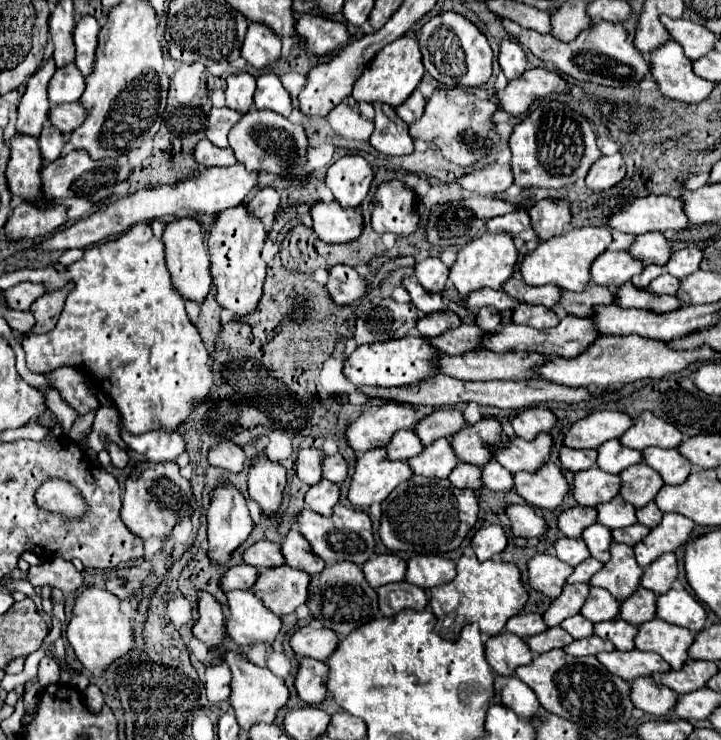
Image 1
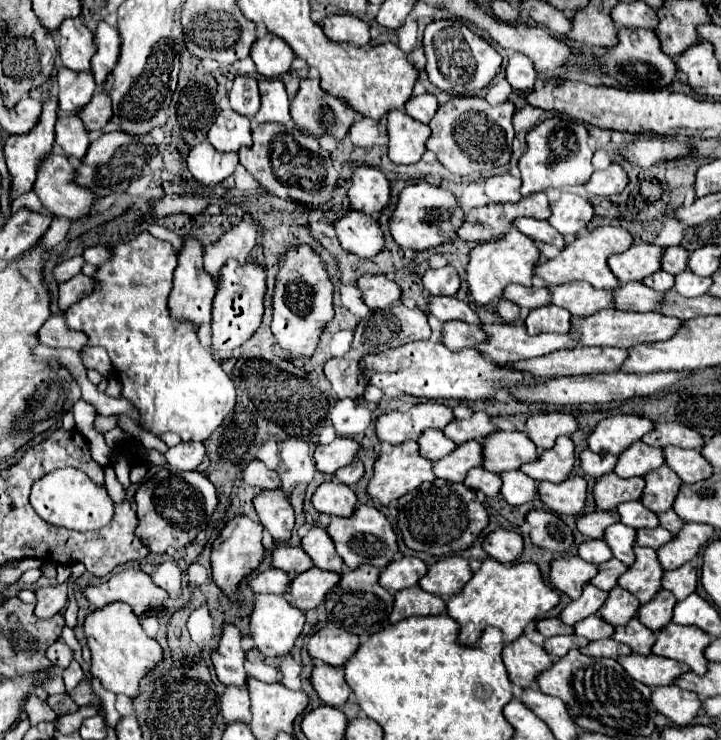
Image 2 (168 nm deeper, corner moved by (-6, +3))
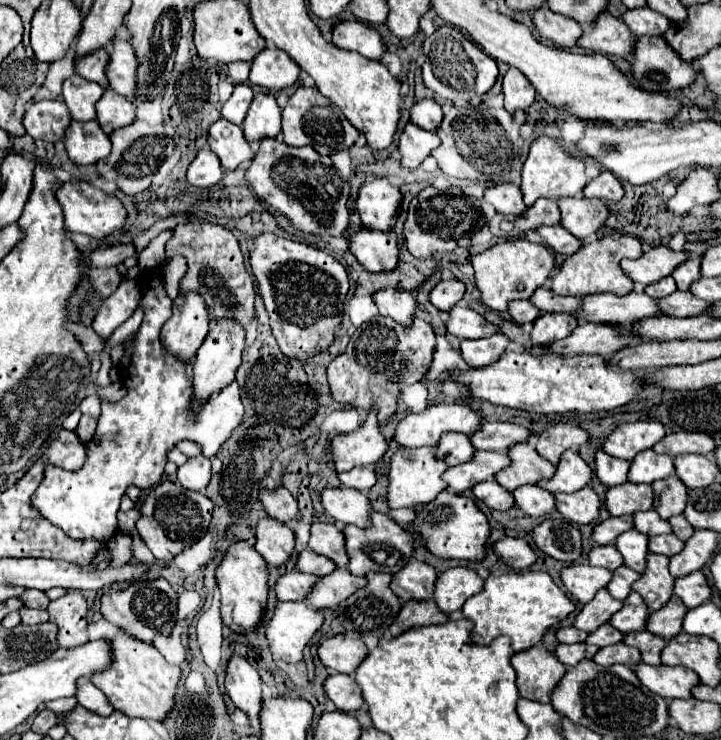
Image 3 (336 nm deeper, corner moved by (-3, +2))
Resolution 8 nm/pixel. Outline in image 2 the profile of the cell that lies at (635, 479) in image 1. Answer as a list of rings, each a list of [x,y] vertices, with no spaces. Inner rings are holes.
[[[662,465],[660,469],[648,473],[648,477],[644,477],[644,481],[646,481],[646,487],[640,497],[642,505],[654,513],[668,511],[682,485],[680,477],[668,465]]]

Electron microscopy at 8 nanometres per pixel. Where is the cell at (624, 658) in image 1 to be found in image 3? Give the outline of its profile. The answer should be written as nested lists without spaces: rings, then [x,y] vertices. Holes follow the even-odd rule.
[[[637,664],[635,674],[639,676],[641,684],[645,684],[651,692],[673,700],[673,698],[691,698],[691,688],[701,684],[697,674],[689,668],[673,668],[673,666],[649,666]]]

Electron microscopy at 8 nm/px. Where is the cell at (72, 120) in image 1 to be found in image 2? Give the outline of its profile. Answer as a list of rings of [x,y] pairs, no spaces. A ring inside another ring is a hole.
[[[96,93],[96,97],[92,97],[92,101],[78,113],[78,117],[84,121],[84,127],[88,131],[102,129],[112,117],[110,97],[104,93]]]

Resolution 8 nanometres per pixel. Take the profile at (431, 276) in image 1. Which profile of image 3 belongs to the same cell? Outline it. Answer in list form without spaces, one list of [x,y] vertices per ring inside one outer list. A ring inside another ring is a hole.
[[[457,278],[441,280],[433,290],[431,290],[431,304],[439,308],[441,312],[449,312],[459,300],[463,300],[465,294],[465,284]]]

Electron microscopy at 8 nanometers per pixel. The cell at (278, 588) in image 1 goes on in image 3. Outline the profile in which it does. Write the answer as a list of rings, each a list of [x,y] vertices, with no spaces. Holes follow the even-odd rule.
[[[337,568],[333,574],[319,578],[313,592],[309,594],[309,602],[319,610],[335,608],[339,602],[343,602],[363,586],[365,586],[363,576],[353,576],[345,568]]]

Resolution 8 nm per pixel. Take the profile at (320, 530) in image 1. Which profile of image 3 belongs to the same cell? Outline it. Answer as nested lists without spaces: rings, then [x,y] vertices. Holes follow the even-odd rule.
[[[373,512],[371,514],[373,526],[371,528],[357,528],[357,526],[345,526],[345,540],[347,540],[347,554],[349,554],[349,572],[355,576],[365,576],[369,572],[377,572],[377,570],[385,570],[389,574],[399,572],[413,556],[413,534],[405,532],[397,522],[393,522],[387,514],[381,512]]]

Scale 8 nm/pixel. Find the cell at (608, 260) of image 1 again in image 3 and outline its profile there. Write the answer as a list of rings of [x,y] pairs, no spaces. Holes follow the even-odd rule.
[[[657,246],[645,252],[639,260],[621,262],[621,268],[633,282],[653,284],[665,276],[671,276],[673,270],[687,260],[689,260],[687,252],[675,252],[667,246]]]

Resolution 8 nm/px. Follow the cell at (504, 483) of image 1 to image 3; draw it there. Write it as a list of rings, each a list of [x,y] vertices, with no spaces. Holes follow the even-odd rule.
[[[521,486],[513,492],[517,506],[535,518],[545,518],[555,510],[555,494],[541,490],[541,486]]]

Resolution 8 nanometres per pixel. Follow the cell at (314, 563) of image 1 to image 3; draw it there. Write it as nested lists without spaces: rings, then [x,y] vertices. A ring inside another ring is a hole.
[[[317,522],[311,526],[309,548],[315,550],[317,554],[331,558],[339,568],[345,568],[349,562],[345,550],[345,534],[331,522]]]

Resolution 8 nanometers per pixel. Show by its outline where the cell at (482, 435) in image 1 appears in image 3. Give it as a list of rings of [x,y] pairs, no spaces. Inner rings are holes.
[[[515,444],[509,448],[509,456],[513,464],[495,476],[495,480],[509,492],[517,490],[517,486],[537,484],[539,480],[553,478],[555,474],[555,466],[543,460],[529,444]]]

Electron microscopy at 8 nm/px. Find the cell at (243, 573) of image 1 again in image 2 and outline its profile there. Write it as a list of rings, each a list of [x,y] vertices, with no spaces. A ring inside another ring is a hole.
[[[266,569],[262,573],[256,573],[248,579],[248,585],[254,593],[286,593],[288,581],[292,581],[292,575],[280,569]]]

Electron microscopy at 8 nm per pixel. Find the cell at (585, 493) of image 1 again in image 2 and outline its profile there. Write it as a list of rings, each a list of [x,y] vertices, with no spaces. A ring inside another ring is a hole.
[[[608,473],[604,477],[600,477],[594,483],[594,501],[598,505],[598,509],[616,509],[618,503],[624,501],[638,501],[644,489],[644,479],[642,477],[630,477],[630,479],[622,479],[616,473]]]

